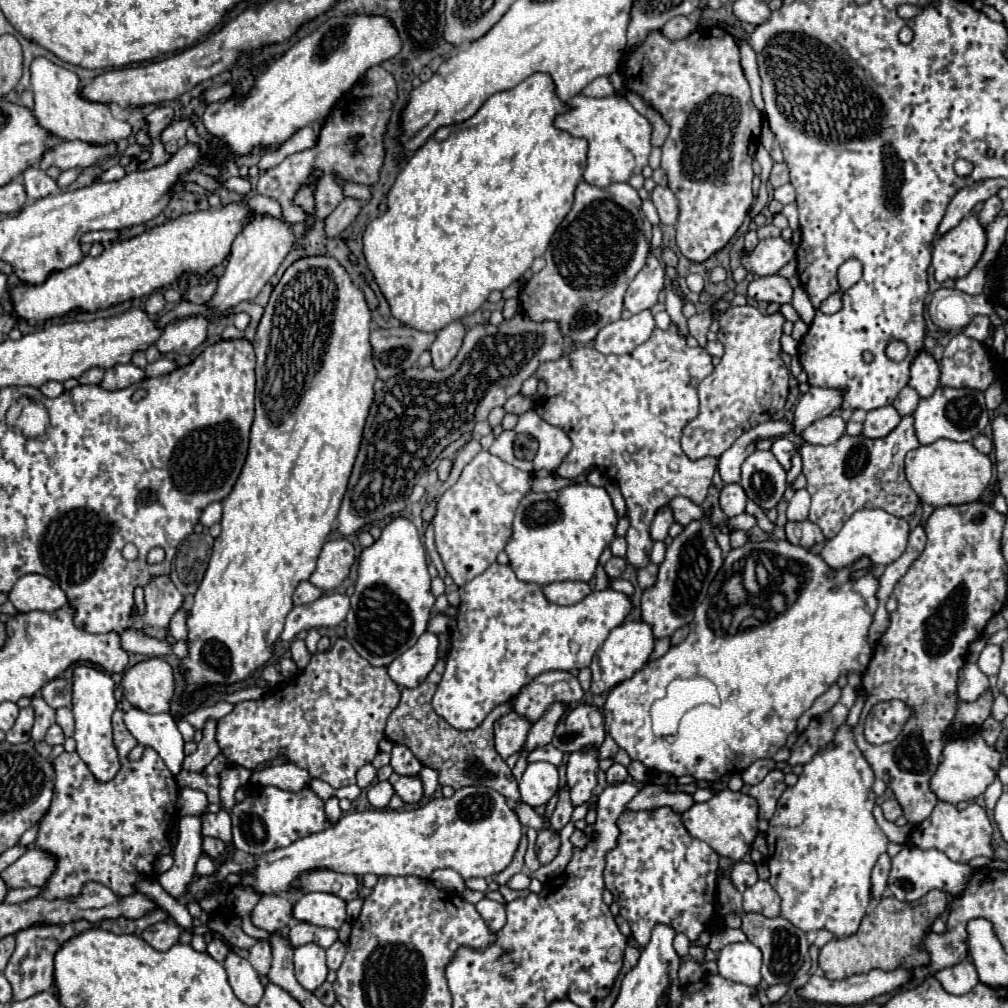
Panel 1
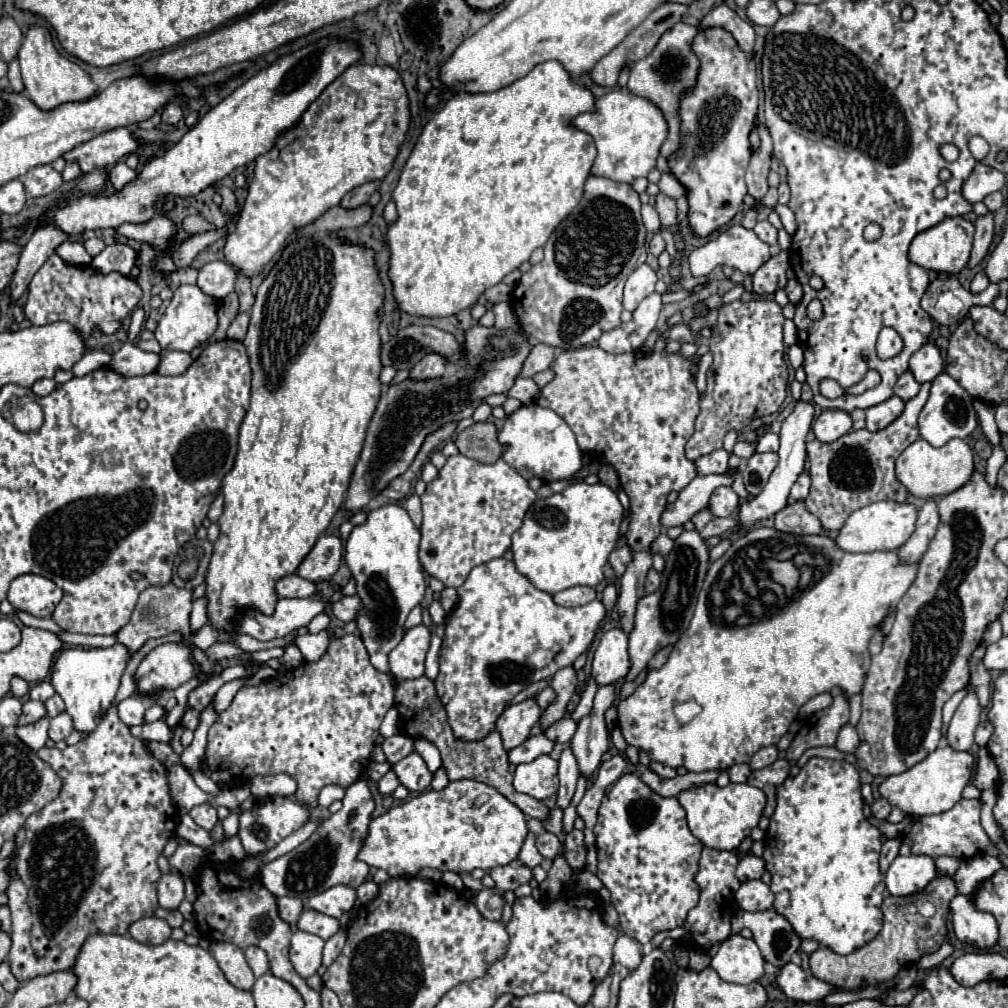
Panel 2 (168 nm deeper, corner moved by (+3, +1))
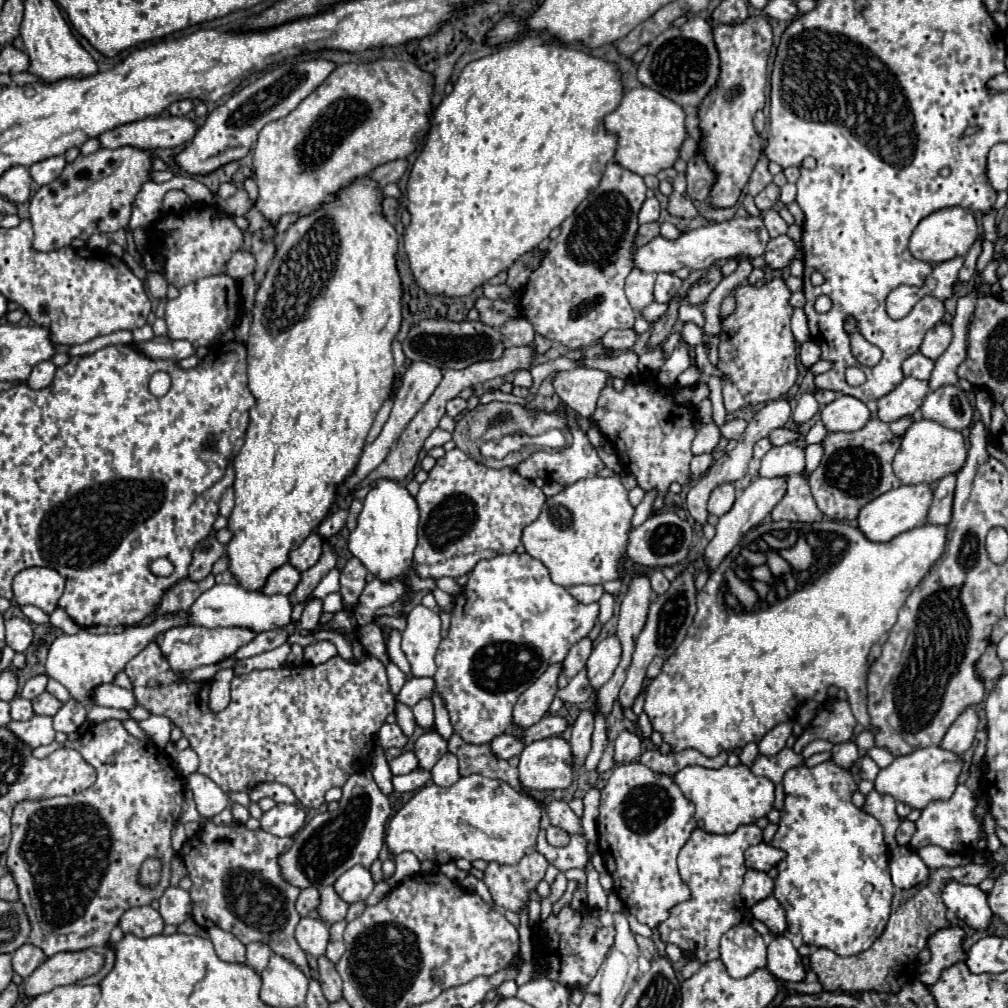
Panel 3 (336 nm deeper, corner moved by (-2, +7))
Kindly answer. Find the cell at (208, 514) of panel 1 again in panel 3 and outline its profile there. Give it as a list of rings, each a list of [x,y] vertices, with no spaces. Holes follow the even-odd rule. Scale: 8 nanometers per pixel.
[[[228,488],[224,494],[222,494],[222,500],[220,500],[220,514],[222,516],[230,516],[234,508],[234,490]]]

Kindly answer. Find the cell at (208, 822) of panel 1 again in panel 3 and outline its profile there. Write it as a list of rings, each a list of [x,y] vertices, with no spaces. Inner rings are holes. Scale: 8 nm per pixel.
[[[194,772],[186,778],[186,786],[192,790],[198,812],[204,820],[214,818],[230,804],[226,792],[218,784],[214,784],[212,780],[208,780],[206,776],[202,776],[198,772]]]

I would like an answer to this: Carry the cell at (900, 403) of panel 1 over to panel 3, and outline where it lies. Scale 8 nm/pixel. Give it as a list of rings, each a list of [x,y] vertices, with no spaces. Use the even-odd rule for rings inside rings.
[[[920,352],[912,354],[902,364],[904,376],[912,376],[912,378],[918,378],[918,380],[928,380],[928,376],[932,374],[932,368],[934,368],[934,360],[924,358]]]

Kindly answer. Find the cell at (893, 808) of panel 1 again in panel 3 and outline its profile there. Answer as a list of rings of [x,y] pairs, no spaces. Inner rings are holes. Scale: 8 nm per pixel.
[[[872,790],[866,796],[866,806],[864,810],[872,816],[876,816],[876,820],[880,820],[880,824],[884,826],[884,839],[889,850],[898,846],[895,835],[900,826],[900,818],[896,816],[896,800],[888,794],[880,794],[876,790]]]

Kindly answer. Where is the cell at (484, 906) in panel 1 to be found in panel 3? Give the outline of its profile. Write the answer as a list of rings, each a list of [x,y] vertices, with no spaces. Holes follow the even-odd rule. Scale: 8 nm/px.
[[[536,850],[526,854],[518,864],[504,866],[490,862],[484,872],[484,882],[500,910],[520,912],[528,904],[528,892],[544,878],[548,862]]]

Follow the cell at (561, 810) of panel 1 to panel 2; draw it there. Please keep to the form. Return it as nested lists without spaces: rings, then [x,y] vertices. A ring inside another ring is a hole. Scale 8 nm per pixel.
[[[565,748],[559,758],[559,792],[557,792],[557,806],[559,808],[569,806],[573,792],[575,792],[577,778],[579,778],[579,764],[577,764],[571,748]]]

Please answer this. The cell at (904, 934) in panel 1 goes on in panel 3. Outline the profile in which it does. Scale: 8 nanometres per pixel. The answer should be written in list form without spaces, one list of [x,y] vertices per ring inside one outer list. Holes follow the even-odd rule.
[[[966,864],[956,868],[938,868],[930,872],[930,878],[924,884],[918,884],[910,890],[894,890],[890,920],[882,932],[882,936],[864,952],[856,956],[838,956],[828,948],[818,948],[810,956],[810,968],[816,972],[820,984],[826,992],[898,992],[904,982],[912,978],[912,964],[922,948],[926,948],[928,938],[938,930],[950,926],[946,918],[946,906],[942,902],[942,890],[948,882],[960,884],[980,884],[988,876],[1000,876],[1002,866],[994,864],[994,868],[980,864]]]

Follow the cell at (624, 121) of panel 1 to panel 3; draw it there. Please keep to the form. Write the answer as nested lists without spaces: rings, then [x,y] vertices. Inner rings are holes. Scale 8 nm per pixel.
[[[646,86],[626,90],[620,106],[604,118],[604,128],[608,134],[618,136],[614,162],[638,176],[658,174],[662,168],[672,168],[678,158],[678,148],[686,138],[682,108]]]

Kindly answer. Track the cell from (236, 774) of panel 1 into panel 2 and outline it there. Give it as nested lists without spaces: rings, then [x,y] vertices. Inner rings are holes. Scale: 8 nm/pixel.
[[[231,812],[229,818],[223,820],[223,830],[225,830],[225,840],[233,838],[237,834],[237,830],[239,830],[239,818],[237,818],[235,812]]]

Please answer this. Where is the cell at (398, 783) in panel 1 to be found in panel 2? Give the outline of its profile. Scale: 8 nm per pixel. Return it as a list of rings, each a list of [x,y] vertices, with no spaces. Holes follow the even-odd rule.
[[[411,752],[407,758],[403,758],[403,762],[397,762],[393,772],[409,792],[423,792],[431,784],[429,768],[419,752]]]

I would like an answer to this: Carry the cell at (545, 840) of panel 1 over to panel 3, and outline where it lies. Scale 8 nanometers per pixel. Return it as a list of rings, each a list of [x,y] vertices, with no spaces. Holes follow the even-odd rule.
[[[550,826],[550,828],[546,830],[546,840],[548,840],[548,844],[552,844],[552,846],[566,846],[568,840],[570,840],[570,834],[564,832],[562,828]]]

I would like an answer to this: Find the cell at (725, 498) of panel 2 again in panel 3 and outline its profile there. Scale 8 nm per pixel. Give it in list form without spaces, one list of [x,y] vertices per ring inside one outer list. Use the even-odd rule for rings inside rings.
[[[724,482],[724,484],[720,484],[712,490],[710,500],[708,500],[708,512],[716,514],[716,516],[722,516],[724,512],[728,512],[728,508],[732,508],[734,500],[736,500],[734,486]]]

